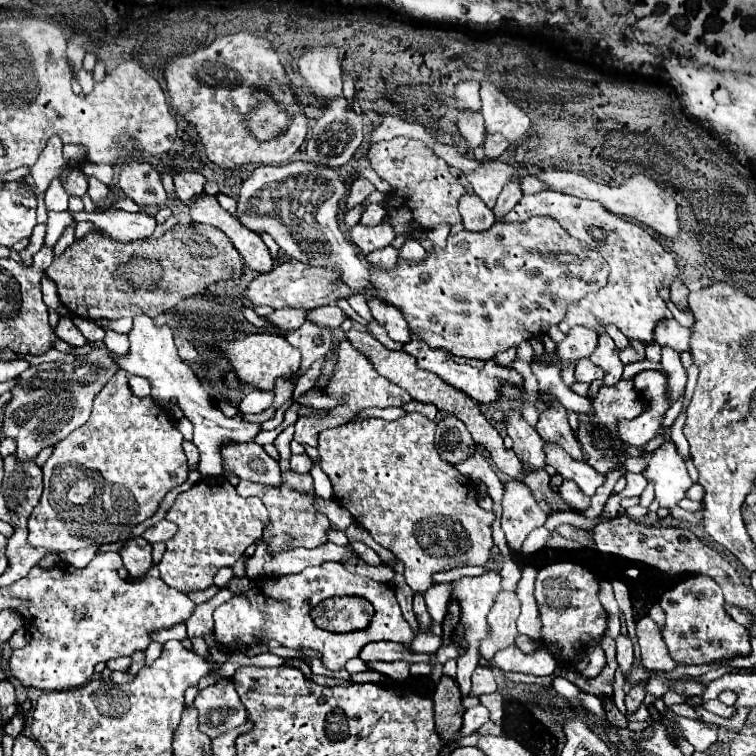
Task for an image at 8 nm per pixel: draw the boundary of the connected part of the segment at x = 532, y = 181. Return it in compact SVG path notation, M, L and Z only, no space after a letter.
M527 176L521 184L521 189L523 194L535 194L535 192L547 190L547 186L541 180L537 180L535 176Z

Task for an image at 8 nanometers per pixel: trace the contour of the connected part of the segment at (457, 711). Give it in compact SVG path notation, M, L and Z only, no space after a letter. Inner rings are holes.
M443 674L441 680L437 682L433 702L435 702L435 724L441 738L445 738L445 746L447 746L459 734L465 712L461 704L459 684L451 676Z

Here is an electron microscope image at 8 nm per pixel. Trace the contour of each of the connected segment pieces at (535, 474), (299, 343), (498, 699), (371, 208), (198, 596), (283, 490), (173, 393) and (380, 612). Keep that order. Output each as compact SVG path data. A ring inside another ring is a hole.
M349 330L349 332L347 332L347 340L351 340L351 344L353 344L359 352L363 352L363 354L373 362L375 370L377 370L381 376L385 376L389 382L401 386L403 390L407 390L407 392L411 394L413 400L427 402L427 404L435 404L439 410L449 412L449 414L457 416L461 422L465 422L465 426L467 426L467 430L471 432L473 440L475 440L477 444L481 442L481 444L485 446L485 450L491 454L491 460L495 462L495 466L497 466L503 474L507 474L507 476L511 476L511 478L515 478L515 480L527 484L529 490L531 490L531 494L533 494L533 498L535 498L537 502L539 502L539 500L545 500L547 506L549 506L553 512L569 512L569 510L571 510L571 506L569 506L557 492L551 490L551 486L549 486L549 474L547 474L545 470L529 470L529 472L523 470L523 462L517 458L517 454L515 454L513 450L507 450L507 448L505 448L503 436L491 426L491 422L489 422L489 420L481 414L481 410L477 408L477 402L473 402L471 398L467 398L467 394L455 390L453 386L447 386L447 382L443 382L443 380L437 378L435 374L431 374L431 372L427 372L427 370L421 370L421 368L415 364L415 358L413 358L411 354L407 354L407 352L403 352L403 350L401 350L401 352L391 352L391 350L387 350L387 348L385 348L379 340L375 340L369 332Z
M307 320L301 328L291 330L287 334L287 340L291 342L291 346L301 350L301 354L303 354L301 372L305 372L315 360L319 360L321 356L325 356L331 350L333 330Z
M493 692L493 694L481 696L479 700L481 700L481 704L483 704L483 706L487 706L491 722L501 724L501 718L503 718L503 696L501 696L499 692Z
M373 202L367 206L363 218L361 218L361 224L365 226L375 226L375 224L381 224L383 218L387 216L387 204L383 202Z
M215 585L211 586L205 591L195 591L195 592L190 592L187 594L189 598L196 604L203 604L213 598L218 592L220 588L216 587Z
M285 472L281 474L283 482L279 486L267 486L267 484L255 484L255 482L239 482L239 494L241 496L257 496L263 500L267 512L269 512L269 524L263 528L263 542L267 546L267 552L279 554L293 548L317 548L327 542L329 532L329 518L321 514L315 508L315 492L313 492L313 478L311 474L297 474L297 472Z
M135 316L135 326L129 332L129 340L131 340L129 352L125 356L115 356L115 360L121 364L121 368L127 374L145 376L151 382L151 394L149 396L153 398L155 404L167 406L171 398L177 398L177 404L183 410L185 418L189 418L195 426L193 444L199 448L199 454L201 454L199 474L203 478L219 476L221 474L219 446L223 446L223 442L253 442L253 438L261 432L261 424L245 422L241 418L241 414L237 414L233 418L223 416L223 412L217 410L217 406L211 402L211 396L207 394L207 390L197 380L193 368L179 358L177 348L173 344L173 332L167 330L165 326L163 326L163 330L159 330L153 324L153 318Z
M327 562L315 568L305 568L295 576L261 578L255 582L251 590L237 594L233 600L221 604L213 612L213 618L215 618L215 638L219 644L247 646L275 638L285 648L293 650L313 648L321 652L323 664L333 672L343 670L345 662L357 658L361 648L369 642L393 640L407 646L415 636L401 614L401 608L395 600L395 592L391 586L355 576L347 572L339 562ZM335 596L359 596L371 602L375 606L375 618L371 620L371 626L355 634L331 634L327 630L315 628L315 622L311 622L309 618L311 606L323 602L325 598L335 598Z

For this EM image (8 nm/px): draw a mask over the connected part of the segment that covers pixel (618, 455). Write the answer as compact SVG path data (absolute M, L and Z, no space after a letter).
M621 380L615 386L601 386L597 396L591 400L593 416L579 416L579 428L575 430L575 438L583 448L583 462L593 466L599 474L607 474L615 468L621 468L627 456L621 452L623 440L617 430L619 420L633 420L645 412L645 402L633 386L633 380Z

